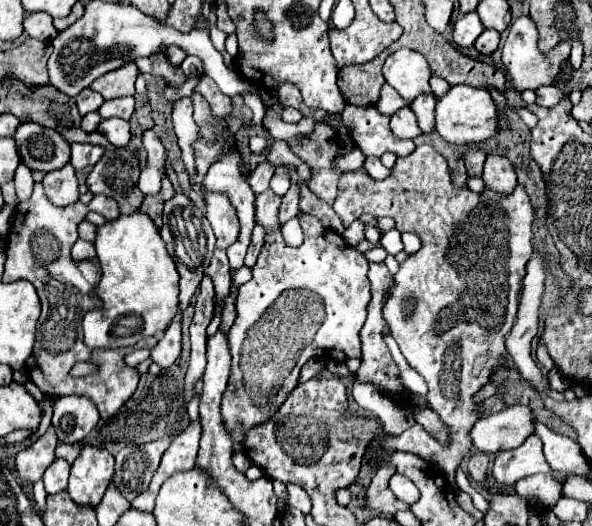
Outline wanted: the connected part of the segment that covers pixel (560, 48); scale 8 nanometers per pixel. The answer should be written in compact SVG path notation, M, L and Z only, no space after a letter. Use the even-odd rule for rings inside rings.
M518 17L510 25L510 33L502 47L502 63L506 67L506 75L516 91L552 85L556 81L556 73L560 71L560 63L570 57L570 41L560 41L550 53L540 53L536 43L538 43L538 31L536 31L536 25L532 25L532 19Z

